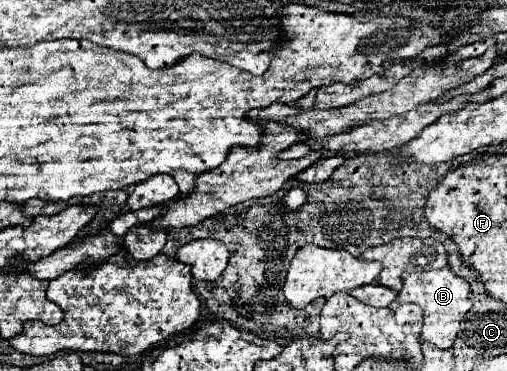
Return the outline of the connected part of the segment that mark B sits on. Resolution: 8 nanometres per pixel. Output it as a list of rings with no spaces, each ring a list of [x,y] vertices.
[[[448,267],[438,269],[438,271],[422,271],[422,273],[406,273],[402,275],[402,289],[398,291],[398,297],[390,305],[392,309],[402,305],[402,303],[416,303],[424,311],[424,321],[422,321],[422,331],[418,335],[420,341],[428,341],[436,345],[438,349],[450,349],[458,331],[464,315],[472,309],[470,301],[470,287],[468,281],[454,275]]]

